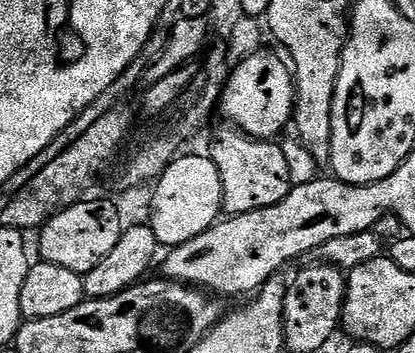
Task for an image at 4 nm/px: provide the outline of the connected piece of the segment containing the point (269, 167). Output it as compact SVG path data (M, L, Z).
M225 128L213 138L213 147L207 156L219 168L219 180L223 188L221 208L226 215L246 214L271 204L279 204L289 195L293 186L291 171L287 168L280 145L276 141L253 138L236 128Z

